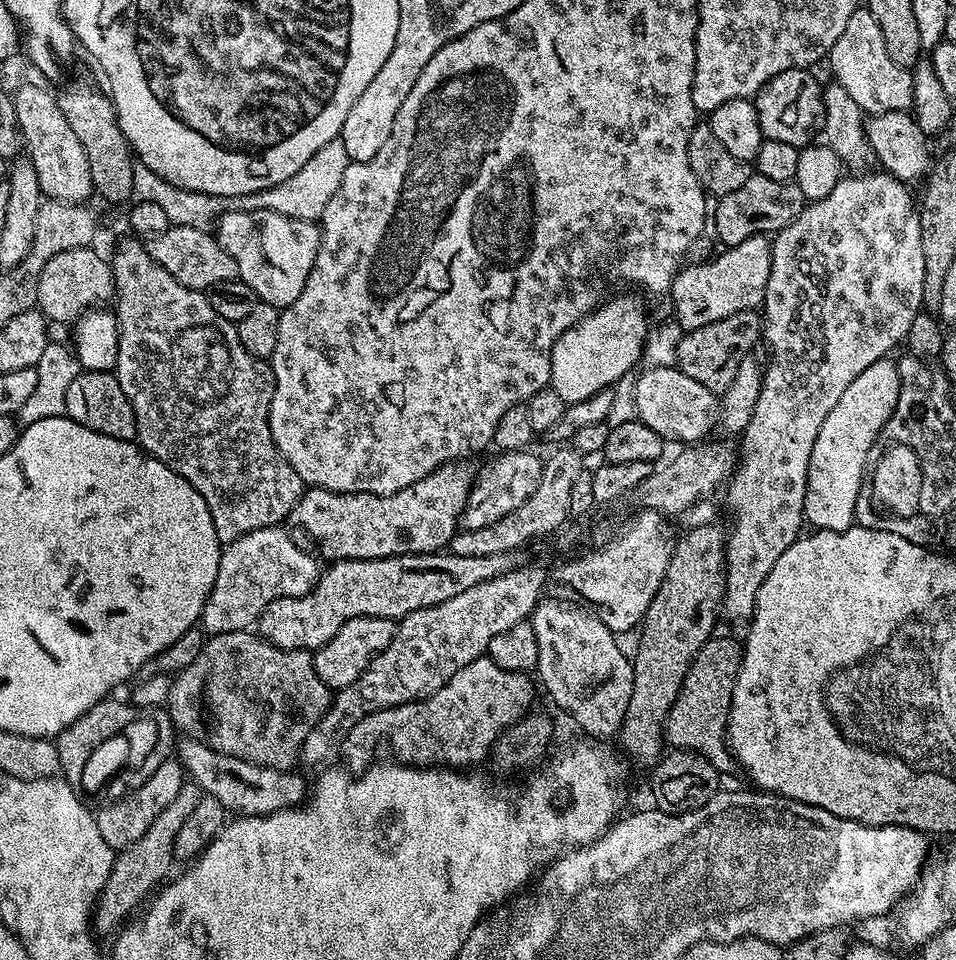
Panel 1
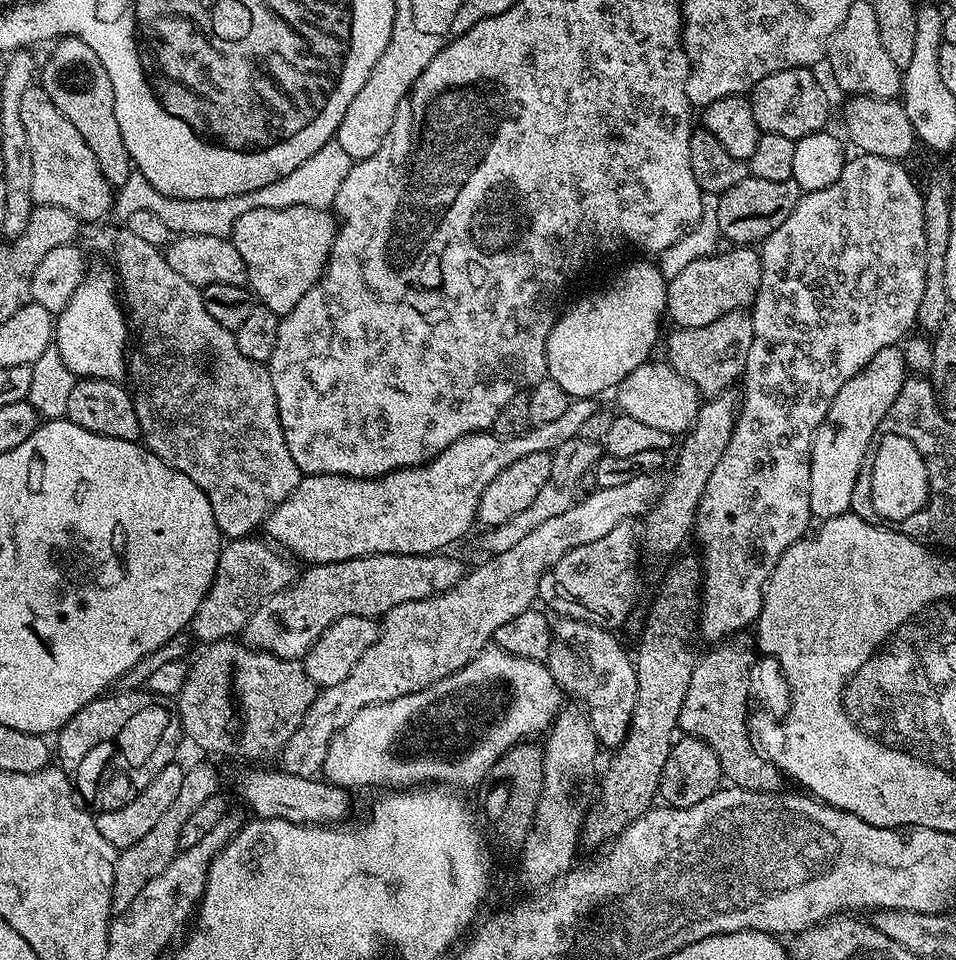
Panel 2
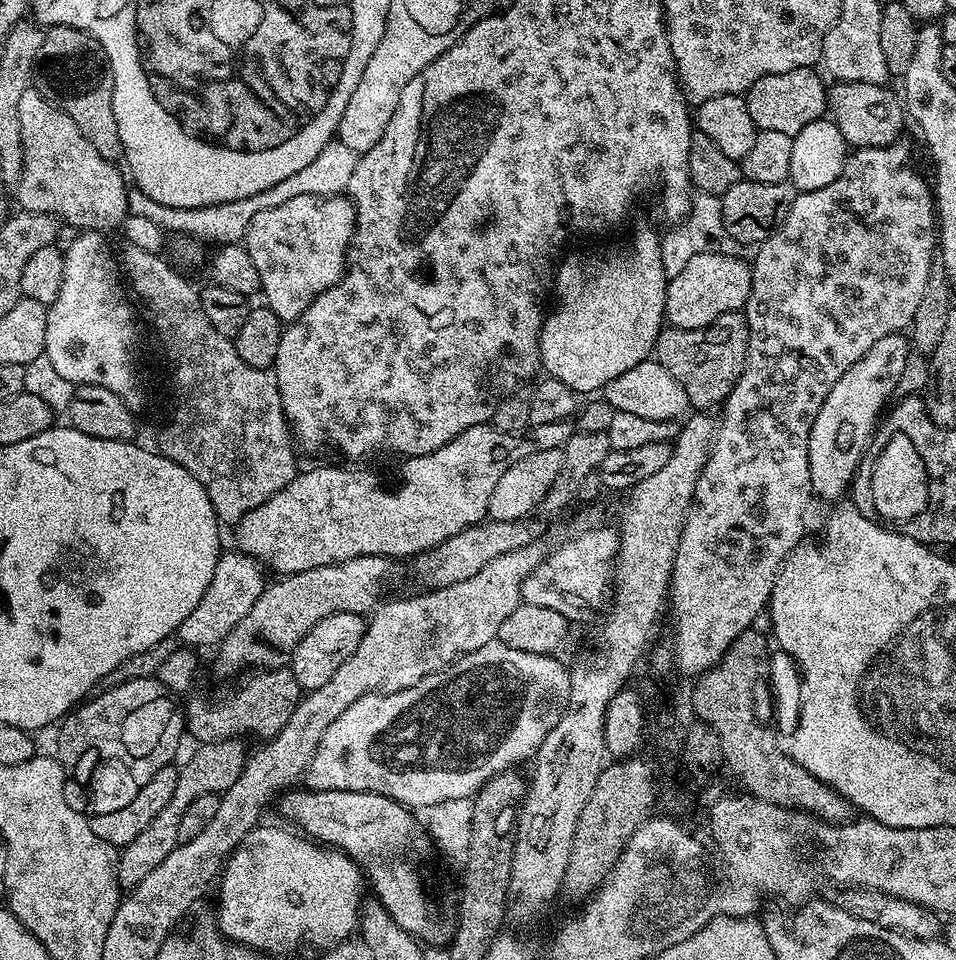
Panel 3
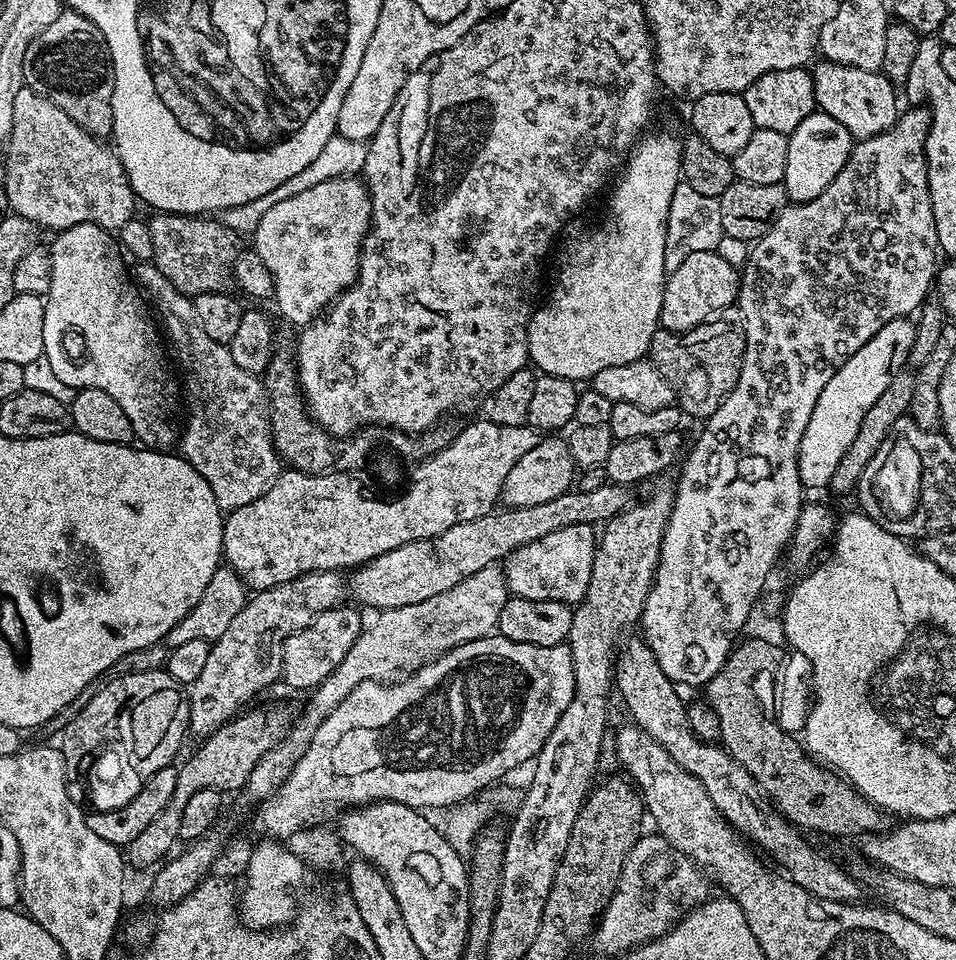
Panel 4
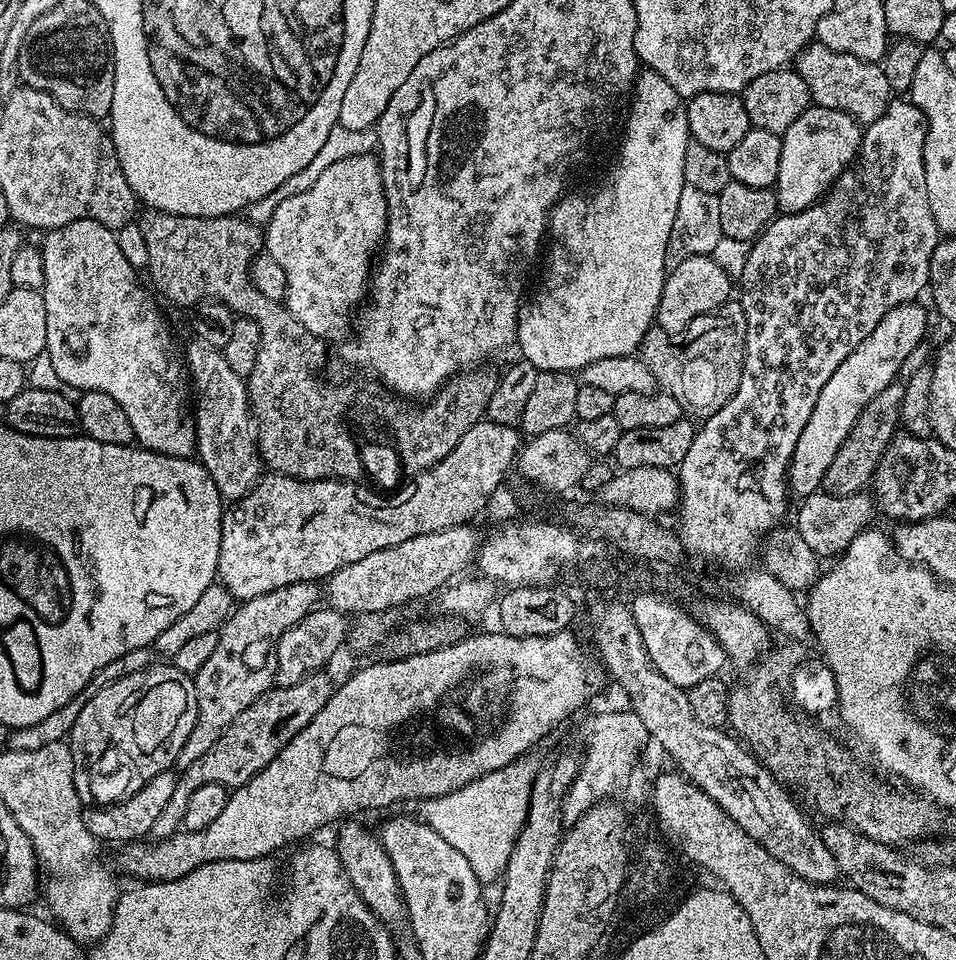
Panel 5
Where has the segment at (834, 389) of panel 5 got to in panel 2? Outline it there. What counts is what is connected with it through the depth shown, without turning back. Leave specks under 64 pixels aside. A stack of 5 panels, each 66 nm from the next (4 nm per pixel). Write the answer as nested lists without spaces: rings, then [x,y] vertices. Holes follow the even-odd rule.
[[[900,346],[883,348],[866,362],[866,366],[834,398],[823,424],[812,440],[810,462],[810,510],[817,521],[842,516],[852,506],[854,482],[860,473],[866,450],[874,438],[874,430],[886,410],[894,406],[894,398],[902,390],[906,379],[904,349]]]

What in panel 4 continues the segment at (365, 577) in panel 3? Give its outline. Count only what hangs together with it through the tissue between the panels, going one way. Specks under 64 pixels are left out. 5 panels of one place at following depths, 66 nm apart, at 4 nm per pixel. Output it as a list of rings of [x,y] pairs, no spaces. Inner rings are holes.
[[[339,571],[302,574],[265,592],[256,592],[244,603],[242,610],[238,610],[222,638],[211,641],[206,667],[187,689],[189,733],[203,742],[233,716],[247,709],[263,688],[281,679],[284,640],[310,626],[318,614],[341,607],[345,600],[346,580]]]

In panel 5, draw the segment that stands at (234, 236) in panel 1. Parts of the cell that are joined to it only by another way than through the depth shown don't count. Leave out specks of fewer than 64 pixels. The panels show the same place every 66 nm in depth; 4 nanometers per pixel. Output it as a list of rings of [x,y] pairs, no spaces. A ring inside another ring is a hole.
[[[358,154],[354,158],[334,162],[334,166],[329,166],[319,176],[318,182],[310,186],[310,190],[294,194],[294,198],[282,202],[278,210],[274,210],[274,218],[270,218],[263,229],[263,251],[268,252],[286,274],[284,307],[298,318],[298,322],[302,322],[302,326],[306,326],[306,330],[310,330],[310,334],[321,338],[343,337],[347,328],[349,331],[354,313],[369,295],[374,253],[381,247],[387,231],[388,203],[380,178],[380,161],[372,154]]]

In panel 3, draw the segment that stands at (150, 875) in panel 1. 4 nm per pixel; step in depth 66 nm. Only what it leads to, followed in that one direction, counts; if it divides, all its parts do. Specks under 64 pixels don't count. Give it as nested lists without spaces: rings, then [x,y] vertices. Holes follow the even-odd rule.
[[[240,738],[219,740],[216,744],[200,744],[197,752],[185,764],[179,765],[178,783],[174,786],[169,804],[163,808],[162,814],[158,814],[158,818],[154,818],[154,822],[150,822],[150,826],[146,826],[146,830],[142,830],[142,834],[138,834],[138,838],[134,838],[134,842],[130,842],[119,853],[116,873],[121,889],[135,888],[142,878],[146,878],[146,874],[150,874],[150,870],[155,870],[166,859],[166,854],[176,849],[180,843],[178,822],[182,822],[182,814],[186,814],[186,806],[190,806],[194,798],[202,798],[211,792],[223,794],[230,790],[230,786],[234,786],[234,782],[238,782],[250,755],[249,749],[244,749],[244,744],[245,741]]]

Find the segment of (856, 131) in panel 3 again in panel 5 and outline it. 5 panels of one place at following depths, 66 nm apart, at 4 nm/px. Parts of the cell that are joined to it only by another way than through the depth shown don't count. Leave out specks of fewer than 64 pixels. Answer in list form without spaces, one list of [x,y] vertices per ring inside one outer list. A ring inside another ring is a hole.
[[[813,42],[800,51],[794,61],[794,70],[802,78],[802,82],[806,82],[815,107],[842,110],[853,116],[861,126],[870,125],[882,118],[889,100],[894,96],[890,82],[886,82],[886,74],[879,63],[859,60],[854,58],[854,54],[830,50],[830,46],[819,42]]]

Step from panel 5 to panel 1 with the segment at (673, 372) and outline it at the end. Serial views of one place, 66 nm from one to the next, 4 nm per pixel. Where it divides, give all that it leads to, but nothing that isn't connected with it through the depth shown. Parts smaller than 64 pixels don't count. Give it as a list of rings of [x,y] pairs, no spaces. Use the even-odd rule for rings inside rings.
[[[759,311],[730,314],[730,318],[722,318],[722,322],[710,322],[710,326],[698,326],[698,330],[685,332],[682,342],[678,342],[678,354],[675,367],[690,374],[694,382],[702,382],[711,392],[722,394],[734,382],[734,374],[738,374],[738,366],[742,366],[742,358],[753,351],[752,344],[760,344],[762,340],[762,316]]]

